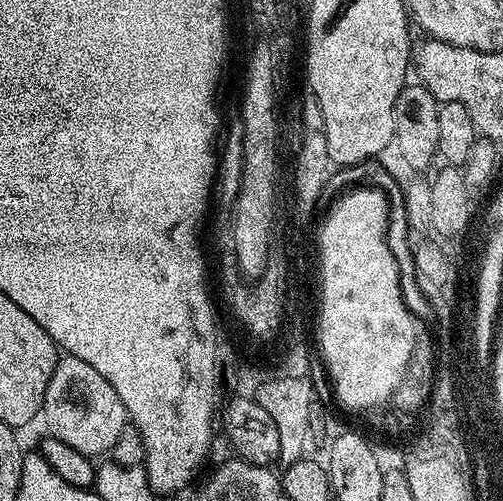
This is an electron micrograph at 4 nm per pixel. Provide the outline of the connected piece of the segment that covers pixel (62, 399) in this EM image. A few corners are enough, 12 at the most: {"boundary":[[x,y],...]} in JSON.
{"boundary":[[82,358],[57,359],[48,436],[111,453],[129,423],[114,386]]}

